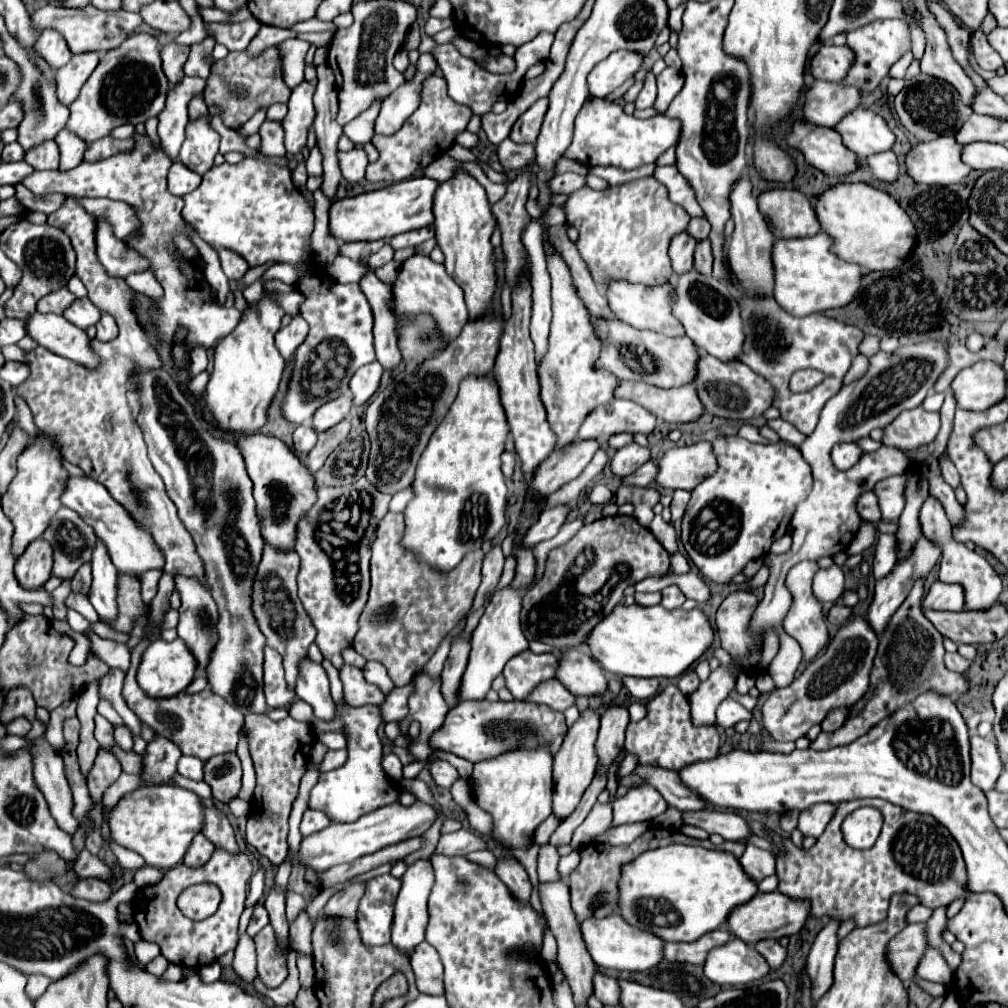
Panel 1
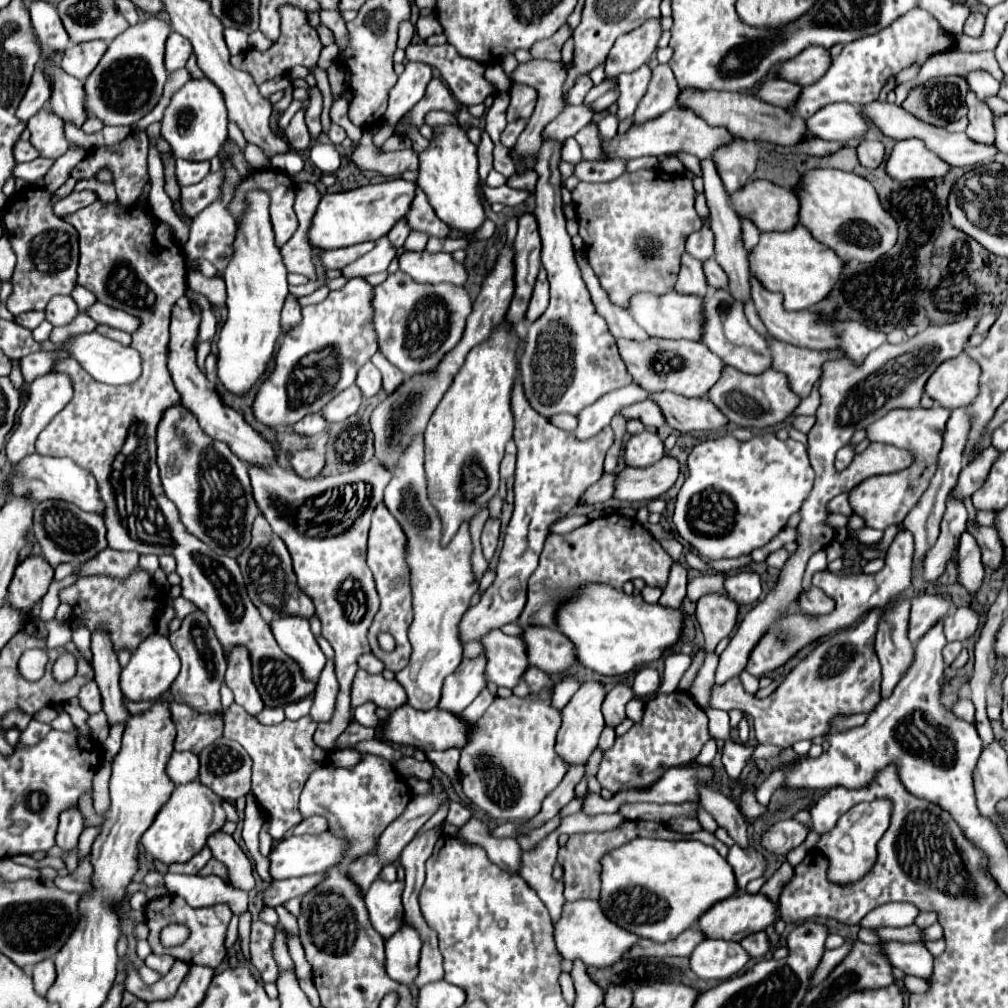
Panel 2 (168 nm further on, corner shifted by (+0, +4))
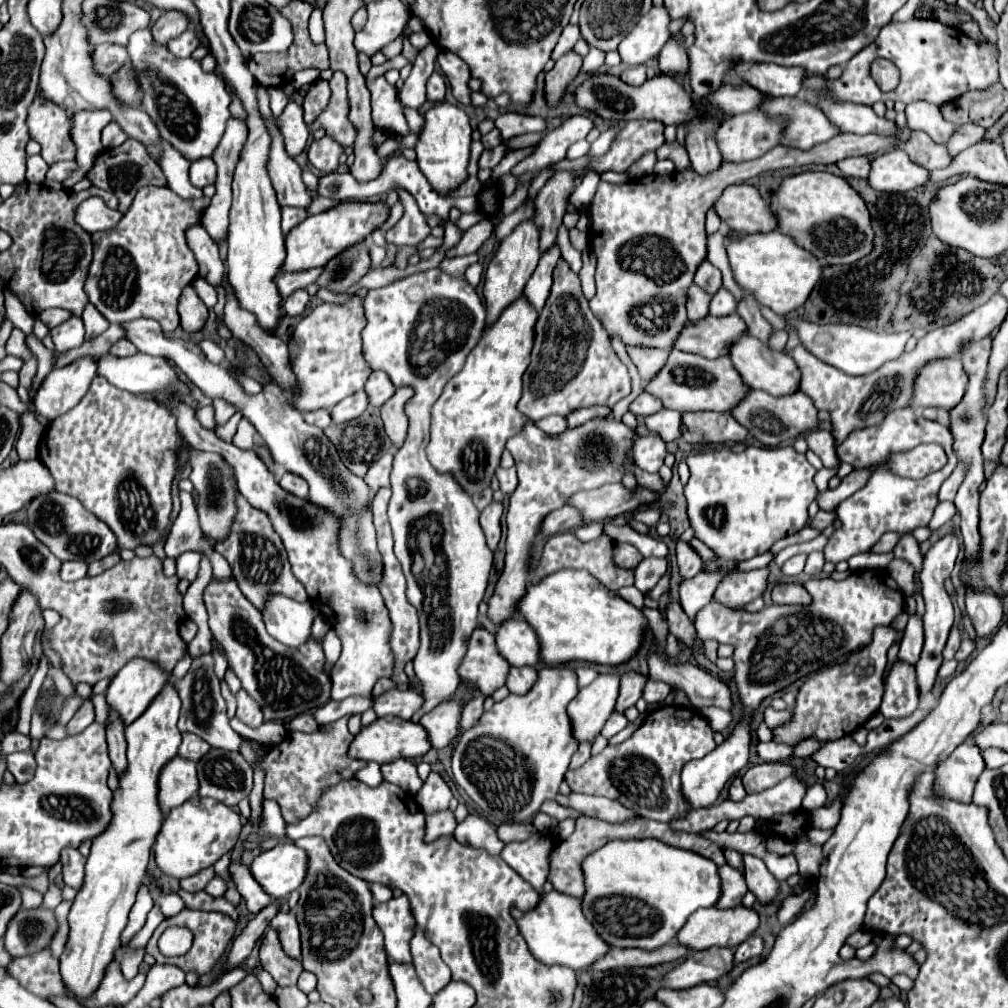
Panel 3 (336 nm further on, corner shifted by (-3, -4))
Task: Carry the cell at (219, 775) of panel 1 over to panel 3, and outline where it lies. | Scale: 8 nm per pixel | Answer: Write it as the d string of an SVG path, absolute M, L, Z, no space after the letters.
M212 748L198 762L200 796L214 798L226 806L236 806L244 800L252 786L252 768L240 752Z

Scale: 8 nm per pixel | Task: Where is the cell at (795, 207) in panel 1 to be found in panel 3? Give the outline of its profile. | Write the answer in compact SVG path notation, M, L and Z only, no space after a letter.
M750 184L728 186L714 208L720 220L742 236L778 228L778 216L772 212L770 204L764 202L758 188Z

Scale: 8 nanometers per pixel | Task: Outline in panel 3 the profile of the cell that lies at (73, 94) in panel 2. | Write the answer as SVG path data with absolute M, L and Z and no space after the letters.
M80 110L70 116L70 138L76 146L74 160L78 168L62 182L64 188L70 190L92 168L96 156L102 152L100 132L110 120L112 120L112 114L108 114L106 110Z

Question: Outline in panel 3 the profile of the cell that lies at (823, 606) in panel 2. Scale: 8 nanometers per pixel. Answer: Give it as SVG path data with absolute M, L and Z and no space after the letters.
M778 584L772 590L772 600L776 604L798 604L798 606L808 606L812 604L812 596L804 590L800 584Z

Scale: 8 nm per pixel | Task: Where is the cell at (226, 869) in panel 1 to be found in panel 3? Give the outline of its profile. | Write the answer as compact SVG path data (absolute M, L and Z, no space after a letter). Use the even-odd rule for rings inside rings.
M184 908L184 910L178 912L176 916L164 918L164 922L156 928L154 936L150 938L150 942L148 942L148 946L146 946L146 952L152 954L158 964L174 964L174 966L180 966L184 972L208 974L208 972L212 972L212 968L218 964L218 960L224 956L224 952L228 950L232 938L234 938L234 922L232 922L230 916L220 914L220 912L186 910L186 908ZM168 926L186 926L188 930L192 930L192 934L194 934L194 944L192 944L192 948L190 948L184 956L166 958L166 956L160 954L160 950L158 950L158 938L160 938L160 934L162 934Z

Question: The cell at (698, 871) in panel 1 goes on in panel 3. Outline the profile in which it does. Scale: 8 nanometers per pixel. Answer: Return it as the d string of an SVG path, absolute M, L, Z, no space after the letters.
M654 838L648 840L612 840L604 848L592 852L584 860L586 896L582 900L584 914L596 928L596 932L618 948L642 948L656 950L672 940L698 908L716 906L720 900L720 874L718 866L702 854L668 846Z

